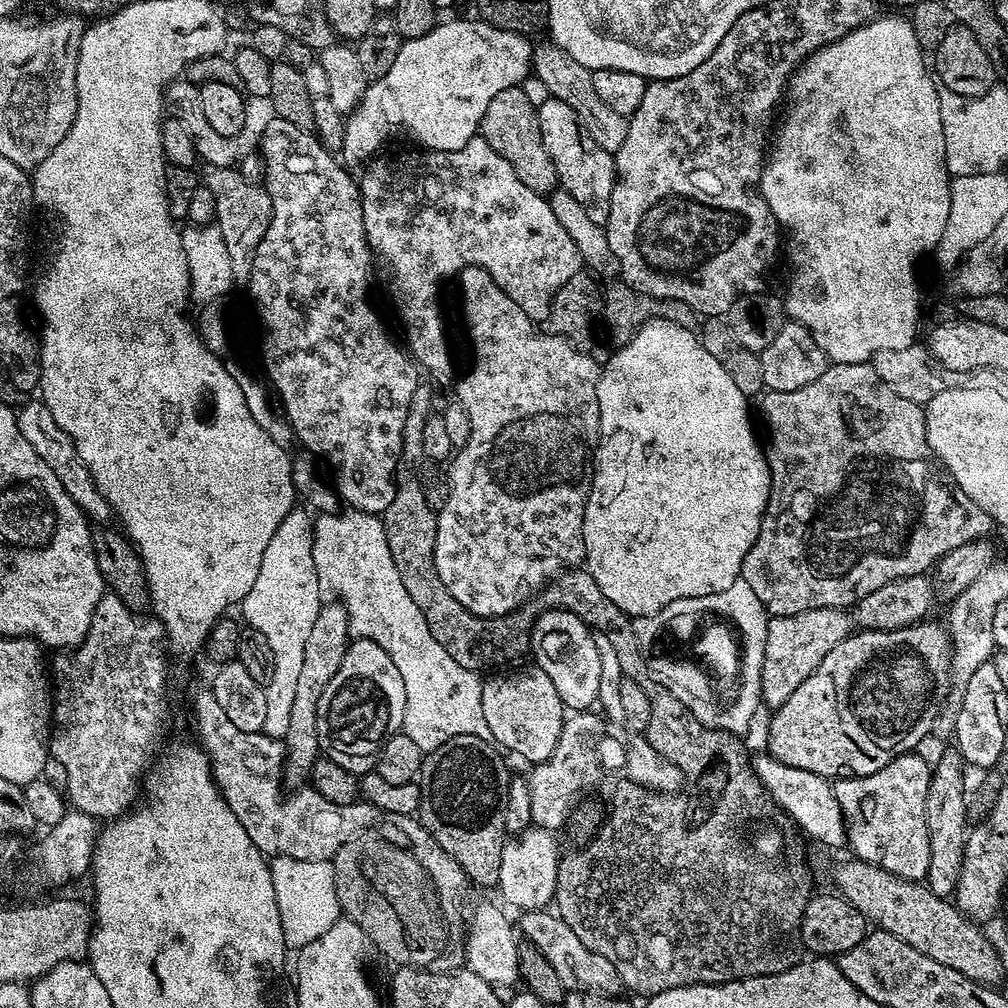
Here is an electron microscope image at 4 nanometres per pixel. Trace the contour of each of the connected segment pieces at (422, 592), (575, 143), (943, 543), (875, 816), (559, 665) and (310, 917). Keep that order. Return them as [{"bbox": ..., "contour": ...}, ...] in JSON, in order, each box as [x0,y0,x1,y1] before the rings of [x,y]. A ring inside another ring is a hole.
[{"bbox":[382,390,528,674],"contour":[[[418,390],[412,396],[408,407],[406,426],[402,426],[400,463],[396,465],[394,502],[390,502],[390,506],[386,506],[382,513],[386,540],[389,542],[398,573],[402,574],[402,584],[409,591],[410,598],[414,598],[420,615],[426,618],[430,632],[434,634],[434,638],[438,638],[446,654],[450,654],[450,658],[454,658],[466,670],[477,674],[492,674],[515,665],[512,664],[515,660],[520,660],[527,654],[528,636],[518,625],[511,624],[511,619],[489,618],[466,610],[466,606],[462,606],[462,602],[458,602],[458,598],[454,598],[454,594],[446,590],[442,578],[438,578],[434,562],[438,512],[426,502],[426,494],[422,494],[420,478],[416,473],[418,466],[425,463],[422,429],[426,427],[428,417],[434,412],[431,400],[430,393]]]},{"bbox":[538,100,616,225],"contour":[[[547,100],[538,109],[538,122],[542,130],[542,142],[556,167],[559,187],[564,188],[586,210],[593,222],[607,225],[610,218],[610,202],[616,185],[616,161],[613,153],[602,150],[582,126],[578,114],[566,106],[566,102]]]},{"bbox":[749,363,994,616],"contour":[[[871,363],[863,364],[832,364],[825,368],[824,372],[810,386],[802,386],[802,390],[790,390],[789,392],[765,391],[764,416],[768,419],[768,428],[772,431],[772,456],[770,452],[770,471],[773,481],[778,482],[774,491],[768,497],[768,509],[764,511],[760,519],[758,538],[754,546],[750,546],[749,557],[754,561],[768,560],[768,572],[760,568],[756,576],[764,580],[769,576],[768,594],[769,600],[785,600],[788,605],[782,608],[783,615],[793,616],[802,606],[803,610],[818,610],[822,607],[820,600],[808,600],[820,592],[823,584],[828,584],[827,607],[848,610],[855,606],[859,600],[866,598],[866,594],[874,594],[878,586],[889,584],[892,580],[900,580],[904,576],[919,576],[927,573],[950,550],[954,550],[963,544],[969,544],[975,540],[991,537],[994,521],[992,517],[978,506],[970,497],[956,485],[956,479],[945,469],[944,465],[936,459],[932,447],[928,445],[928,431],[926,430],[925,409],[919,404],[910,402],[910,398],[902,398],[902,394],[894,394],[882,378],[872,369]]]},{"bbox":[835,754,932,882],"contour":[[[905,754],[895,756],[887,764],[869,776],[852,776],[851,778],[840,778],[835,781],[836,803],[840,805],[840,811],[844,813],[850,823],[851,831],[862,830],[866,824],[888,824],[892,832],[888,836],[908,836],[908,840],[896,840],[896,844],[912,844],[912,872],[916,872],[916,881],[920,882],[928,875],[928,863],[930,862],[930,838],[928,837],[928,822],[926,820],[926,794],[928,784],[932,780],[929,761],[924,761],[920,754]]]},{"bbox":[535,612,602,710],"contour":[[[544,612],[537,618],[540,628],[552,628],[544,636],[540,649],[536,652],[535,663],[554,682],[554,690],[558,690],[560,700],[565,709],[588,710],[600,699],[600,683],[602,682],[602,662],[598,658],[598,646],[594,646],[594,638],[587,623],[573,612]]]},{"bbox":[271,856,341,950],"contour":[[[276,856],[271,861],[272,881],[283,922],[284,943],[289,949],[299,950],[316,941],[341,917],[332,866],[327,861],[292,859],[289,856]]]}]

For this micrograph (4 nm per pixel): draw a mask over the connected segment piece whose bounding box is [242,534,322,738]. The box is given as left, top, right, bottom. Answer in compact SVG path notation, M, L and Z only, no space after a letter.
M285 534L282 540L270 538L268 552L268 588L253 588L242 602L247 627L257 628L266 636L273 652L273 680L266 687L266 722L264 735L284 738L288 735L290 714L298 691L298 674L302 671L302 660L306 654L306 638L314 630L314 622L322 607L318 580L314 575L312 559L312 537Z

